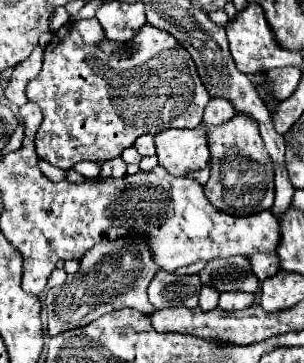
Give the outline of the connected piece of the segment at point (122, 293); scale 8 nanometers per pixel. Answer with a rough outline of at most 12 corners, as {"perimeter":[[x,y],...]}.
{"perimeter":[[144,236],[90,248],[46,294],[48,334],[102,314],[152,314]]}

